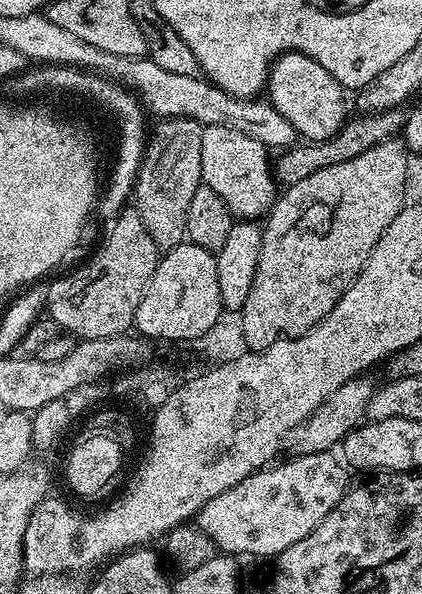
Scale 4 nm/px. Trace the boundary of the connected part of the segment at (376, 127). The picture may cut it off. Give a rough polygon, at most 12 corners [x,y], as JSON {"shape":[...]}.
{"shape":[[402,108],[347,119],[330,140],[283,151],[276,176],[289,186],[348,162],[401,133]]}

